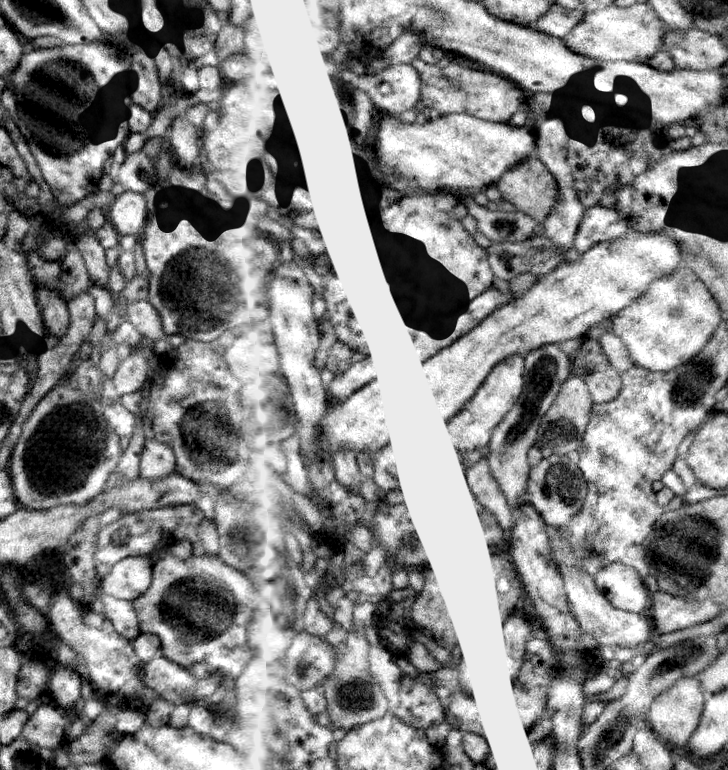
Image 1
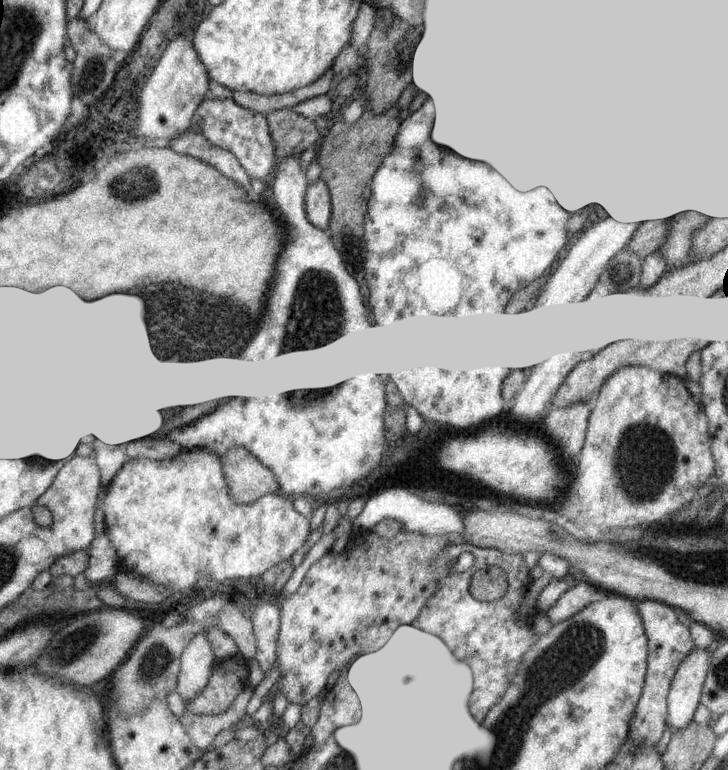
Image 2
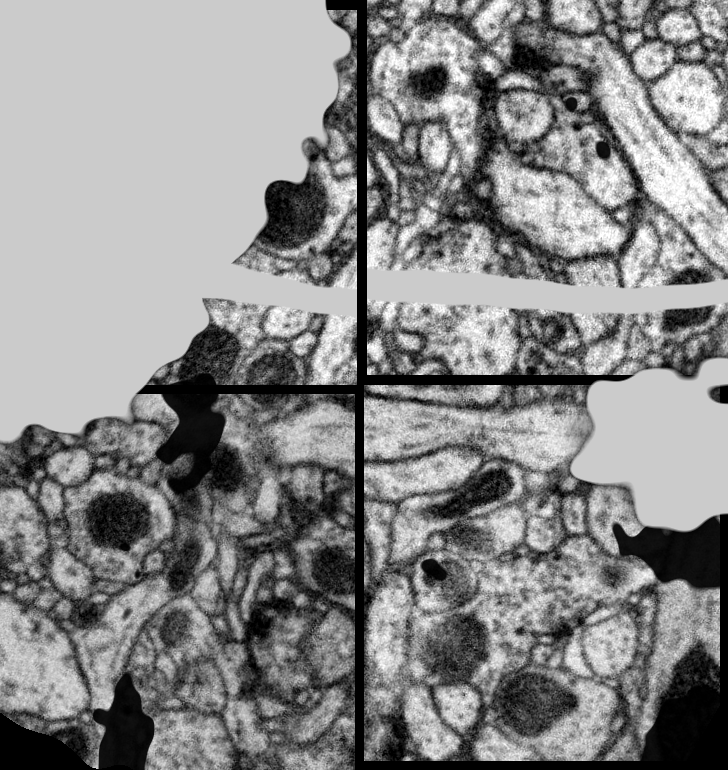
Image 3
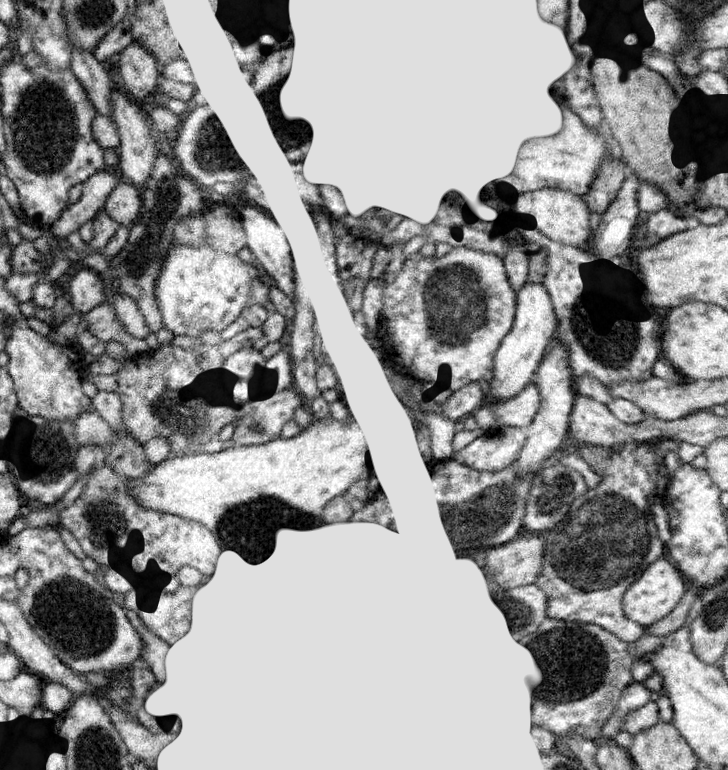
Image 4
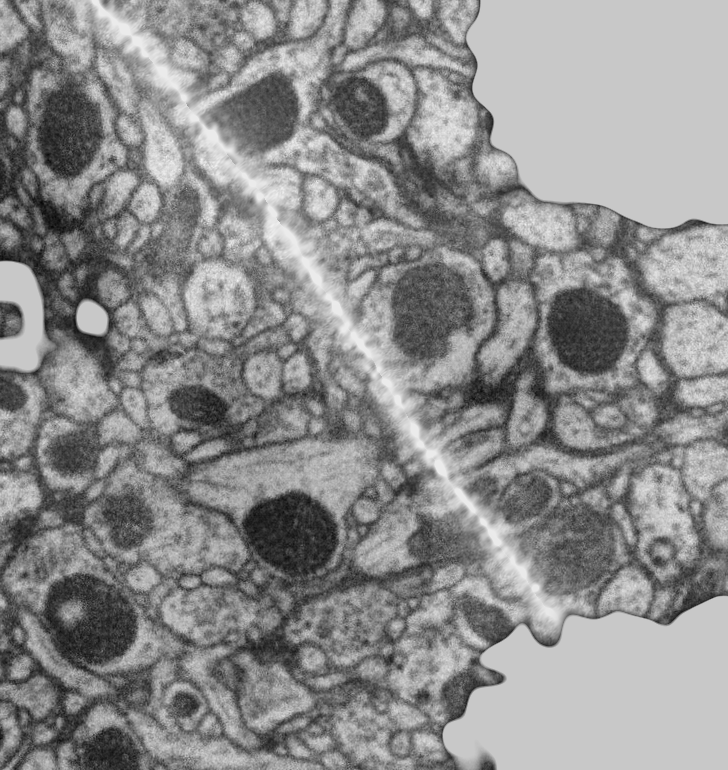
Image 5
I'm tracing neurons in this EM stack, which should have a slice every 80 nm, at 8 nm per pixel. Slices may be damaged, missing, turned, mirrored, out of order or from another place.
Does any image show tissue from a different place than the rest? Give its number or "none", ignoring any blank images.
2

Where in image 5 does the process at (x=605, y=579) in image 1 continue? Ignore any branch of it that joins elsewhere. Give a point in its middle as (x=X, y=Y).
(x=625, y=600)

